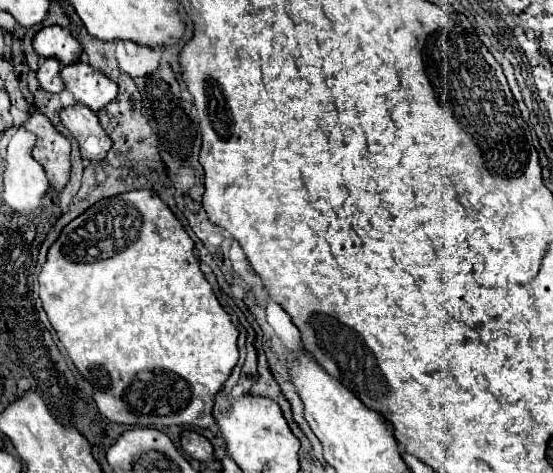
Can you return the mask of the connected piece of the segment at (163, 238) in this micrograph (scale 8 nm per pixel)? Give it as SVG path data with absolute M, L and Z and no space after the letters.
M128 191L120 193L108 199L102 199L94 203L86 213L70 221L60 237L52 243L48 249L48 261L44 263L40 277L40 299L42 307L56 329L58 339L62 341L66 353L70 355L72 363L76 369L82 373L84 379L88 379L94 387L94 401L98 405L98 411L114 421L114 423L124 423L124 425L190 425L190 427L200 427L208 429L216 421L212 417L212 405L214 405L214 393L222 387L222 383L228 379L230 371L234 369L238 361L238 329L232 325L230 315L220 307L218 299L212 293L210 283L204 279L200 271L198 257L194 255L194 241L182 227L182 223L176 219L176 215L170 211L170 207L156 195L156 191Z

